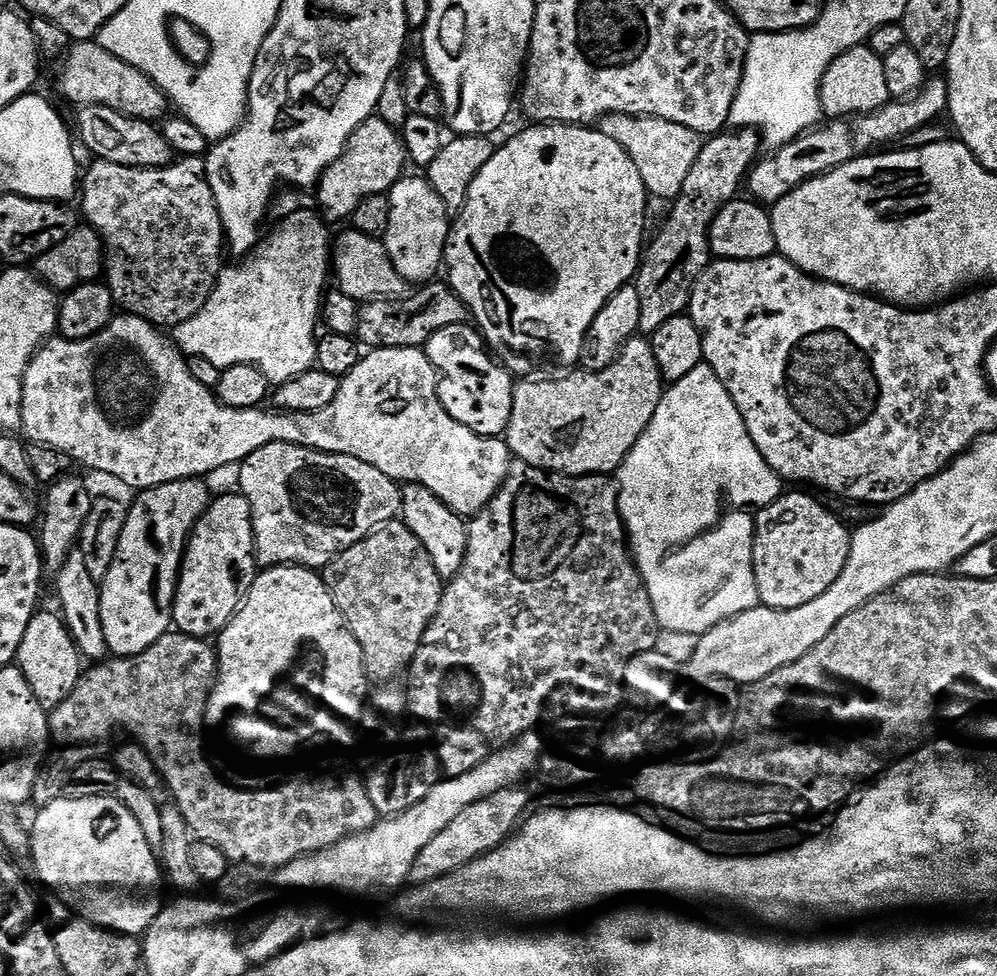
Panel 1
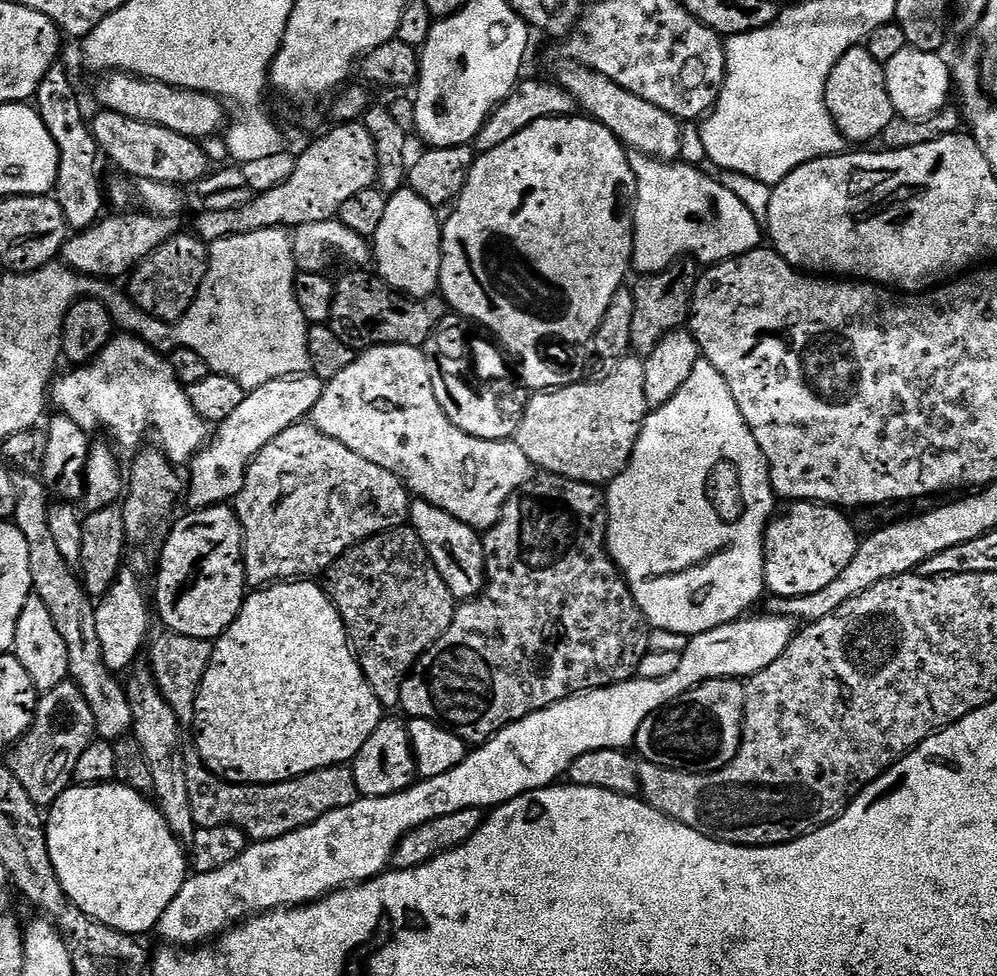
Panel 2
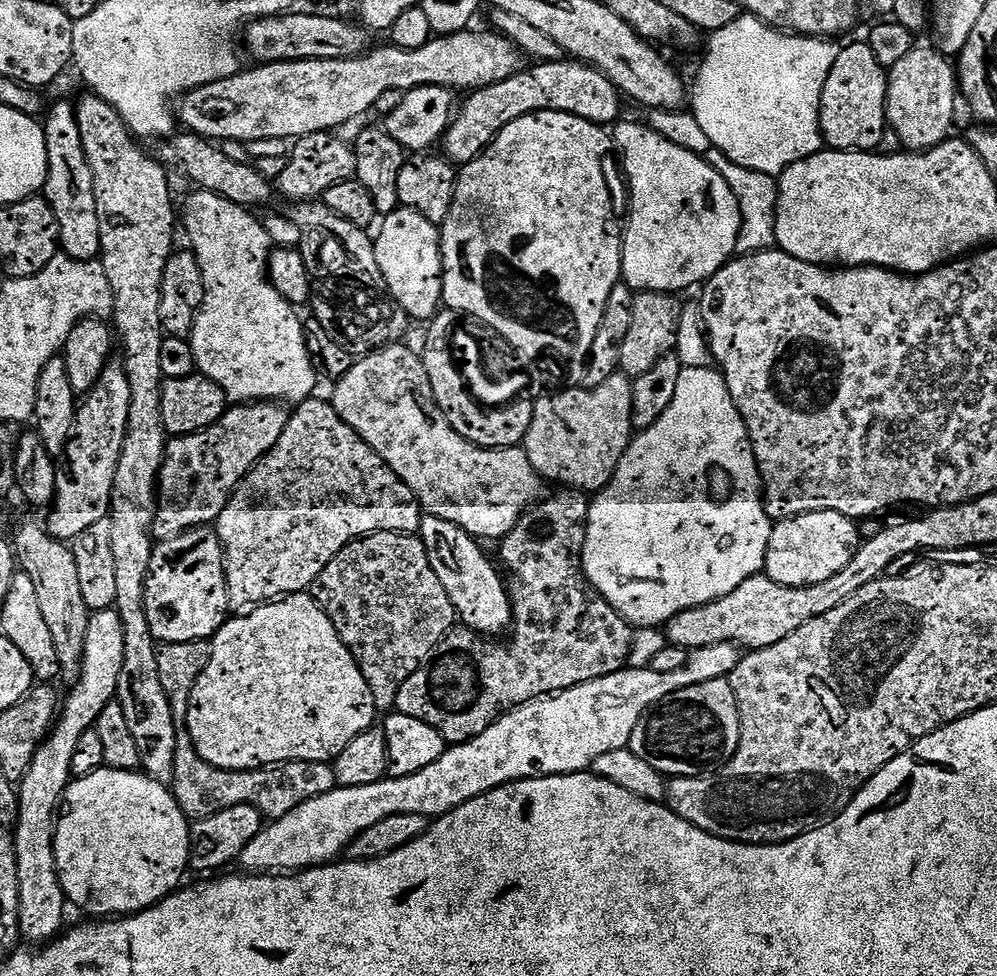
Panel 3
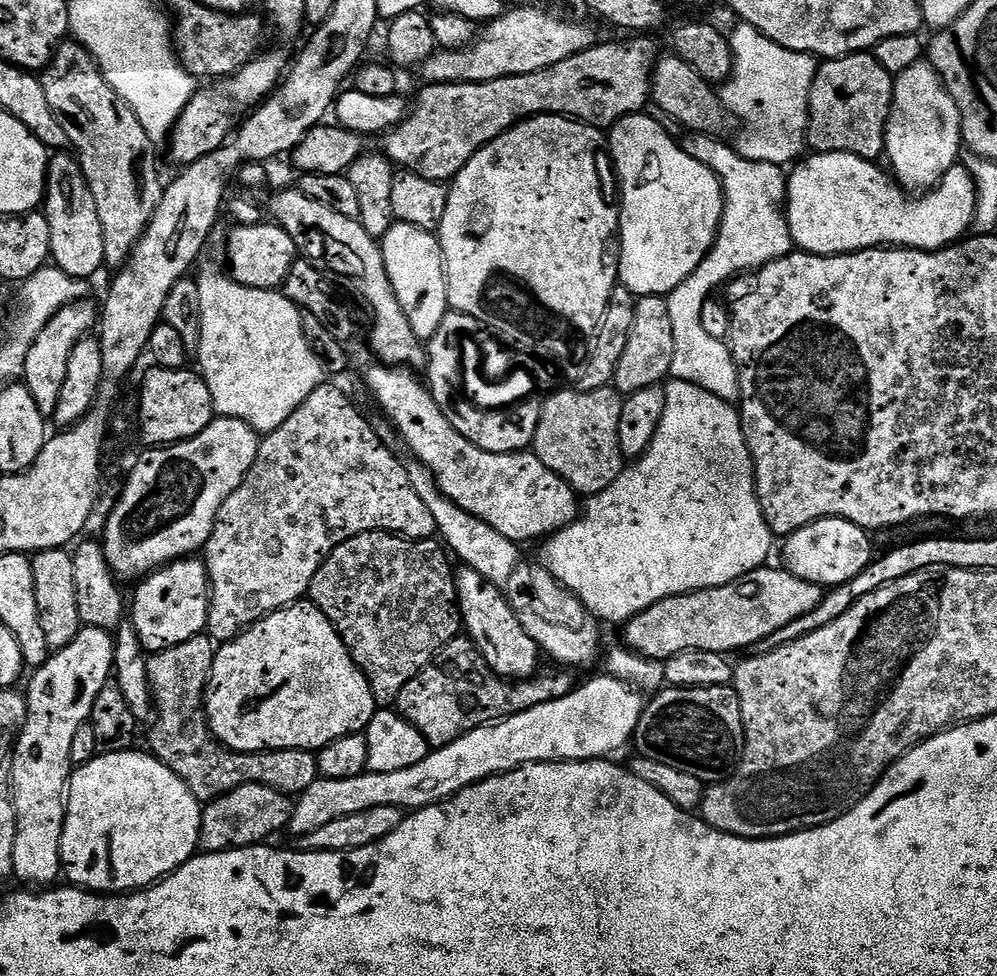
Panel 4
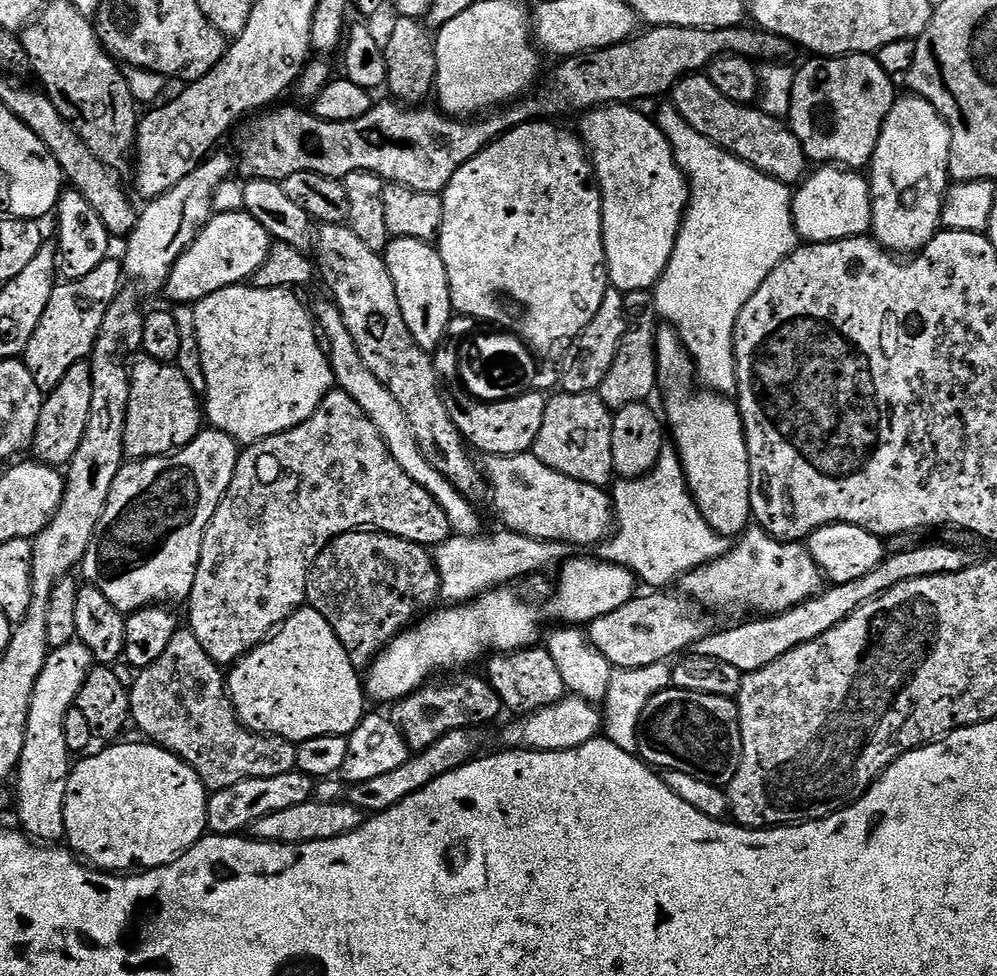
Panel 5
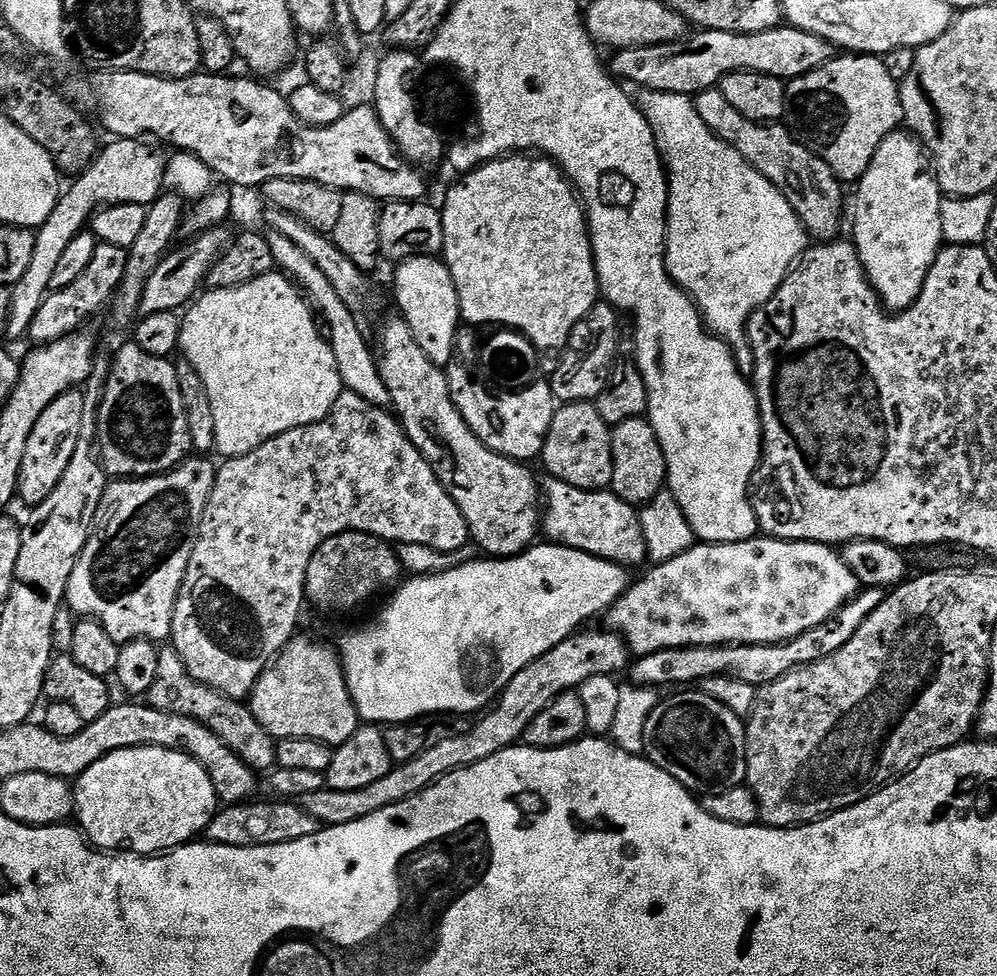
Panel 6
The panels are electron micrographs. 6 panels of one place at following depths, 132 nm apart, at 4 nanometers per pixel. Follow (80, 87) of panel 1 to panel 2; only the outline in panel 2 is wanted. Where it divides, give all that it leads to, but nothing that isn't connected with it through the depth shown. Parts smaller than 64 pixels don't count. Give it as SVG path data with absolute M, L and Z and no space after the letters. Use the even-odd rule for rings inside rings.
M105 72L97 80L100 81L96 84L96 100L103 111L117 112L126 118L134 118L138 122L154 126L166 126L166 130L174 130L174 134L199 141L207 136L217 135L225 127L225 101L208 92L186 90L157 80L145 80L130 72Z

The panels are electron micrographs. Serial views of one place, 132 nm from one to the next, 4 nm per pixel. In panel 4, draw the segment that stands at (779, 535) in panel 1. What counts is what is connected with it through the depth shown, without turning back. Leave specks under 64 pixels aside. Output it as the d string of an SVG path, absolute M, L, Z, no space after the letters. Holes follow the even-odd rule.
M828 516L824 520L815 520L802 526L802 530L792 532L783 541L783 567L790 574L806 582L821 584L826 590L837 588L839 584L850 582L862 574L874 559L872 540L867 531L849 520L839 520L837 516Z

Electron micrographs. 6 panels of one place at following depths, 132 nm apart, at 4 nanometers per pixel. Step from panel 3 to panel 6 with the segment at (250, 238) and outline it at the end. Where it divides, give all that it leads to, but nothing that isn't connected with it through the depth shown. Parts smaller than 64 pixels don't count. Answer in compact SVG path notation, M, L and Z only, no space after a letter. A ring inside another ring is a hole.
M273 270L267 272L265 276L257 280L251 280L249 284L242 284L237 288L213 288L205 291L183 313L180 322L179 351L182 353L183 359L190 361L194 368L198 370L202 382L206 382L206 394L210 394L210 407L214 409L215 451L217 453L221 452L221 457L231 458L233 456L241 456L242 454L250 454L250 450L258 450L258 446L262 446L270 438L274 438L286 430L301 428L326 418L330 414L334 402L338 402L340 393L345 391L344 383L338 370L338 362L332 353L332 346L322 335L321 329L320 332L316 329L317 317L314 315L314 312L314 317L312 317L311 311L313 312L313 309L310 307L309 301L302 295L301 289L287 275Z

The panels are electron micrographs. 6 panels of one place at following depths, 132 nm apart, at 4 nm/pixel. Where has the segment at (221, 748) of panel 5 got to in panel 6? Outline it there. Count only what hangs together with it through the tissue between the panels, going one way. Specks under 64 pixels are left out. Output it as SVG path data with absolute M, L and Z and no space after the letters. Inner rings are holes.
M174 647L160 648L158 675L154 678L154 686L150 686L150 690L146 693L146 700L153 708L186 714L207 725L218 734L218 738L222 738L226 746L230 746L254 770L261 770L260 768L272 770L277 767L276 745L278 741L262 727L258 718L254 718L251 707L192 677Z

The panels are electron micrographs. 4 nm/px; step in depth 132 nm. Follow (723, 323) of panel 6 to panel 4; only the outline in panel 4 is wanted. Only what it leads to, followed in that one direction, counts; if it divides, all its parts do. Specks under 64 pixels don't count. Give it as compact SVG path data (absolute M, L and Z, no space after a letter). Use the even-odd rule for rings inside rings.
M700 132L685 137L682 140L684 152L690 154L690 158L698 158L698 162L708 167L724 187L724 213L716 241L712 243L711 250L698 270L694 270L694 274L690 274L682 286L666 296L670 306L670 322L674 326L671 379L702 386L702 390L710 390L714 398L722 398L728 404L735 405L740 399L740 375L731 347L704 329L704 303L708 295L715 288L722 287L731 276L759 270L772 260L780 260L793 251L786 215L788 176L779 164L742 158L731 143L723 144L723 139L704 136Z

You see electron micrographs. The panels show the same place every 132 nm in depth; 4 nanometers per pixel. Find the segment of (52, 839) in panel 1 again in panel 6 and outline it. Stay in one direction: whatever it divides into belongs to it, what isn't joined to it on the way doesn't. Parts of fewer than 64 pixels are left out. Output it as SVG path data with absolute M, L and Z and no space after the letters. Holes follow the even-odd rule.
M123 748L117 752L111 752L102 757L98 762L94 762L94 766L90 766L90 770L83 772L74 784L74 795L76 797L76 807L74 809L75 819L78 821L79 827L85 836L95 847L101 850L119 853L123 850L128 854L138 856L150 856L153 854L163 854L173 848L180 847L181 844L187 844L195 841L196 836L207 829L208 823L212 821L212 817L218 811L218 801L216 799L216 791L210 782L210 774L206 774L206 770L192 756L186 752L175 752L169 748Z

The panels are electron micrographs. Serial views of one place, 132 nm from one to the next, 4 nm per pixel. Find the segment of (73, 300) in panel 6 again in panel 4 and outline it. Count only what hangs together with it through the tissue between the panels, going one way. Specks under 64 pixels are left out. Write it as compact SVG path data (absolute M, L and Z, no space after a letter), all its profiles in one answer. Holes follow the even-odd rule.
M91 299L75 300L73 304L62 306L46 326L34 338L28 347L22 382L30 390L30 398L34 398L38 410L44 417L55 417L58 401L62 395L62 385L66 383L66 369L70 363L70 354L74 354L74 346L84 336L89 335L98 324L98 308L91 304Z

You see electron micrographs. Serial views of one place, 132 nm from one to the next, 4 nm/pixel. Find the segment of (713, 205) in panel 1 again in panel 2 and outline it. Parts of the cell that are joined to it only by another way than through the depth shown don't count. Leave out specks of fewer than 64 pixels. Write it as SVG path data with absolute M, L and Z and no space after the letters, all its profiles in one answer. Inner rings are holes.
M681 258L672 267L644 274L639 277L640 281L634 284L634 322L630 329L630 342L632 352L643 358L649 356L666 338L666 334L673 332L675 328L685 327L689 323L692 311L692 296L696 292L696 281L702 275L697 261L691 258ZM697 268L697 269L696 269Z

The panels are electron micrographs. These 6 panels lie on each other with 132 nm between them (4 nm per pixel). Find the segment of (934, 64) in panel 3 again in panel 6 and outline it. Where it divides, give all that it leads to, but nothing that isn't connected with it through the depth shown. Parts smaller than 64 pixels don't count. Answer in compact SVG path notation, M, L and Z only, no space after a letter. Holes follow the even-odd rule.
M907 131L890 133L882 146L878 146L878 154L874 154L857 188L860 189L856 192L856 217L852 220L850 233L856 245L856 253L881 304L893 313L903 312L922 294L930 266L934 266L936 256L944 244L940 209L942 193L924 145Z

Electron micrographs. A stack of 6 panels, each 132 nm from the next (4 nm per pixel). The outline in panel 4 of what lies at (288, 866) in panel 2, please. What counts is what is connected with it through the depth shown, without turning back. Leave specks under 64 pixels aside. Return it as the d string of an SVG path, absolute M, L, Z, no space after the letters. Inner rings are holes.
M607 674L596 676L584 685L573 687L570 694L557 700L546 702L542 706L534 706L534 710L526 710L509 720L501 720L487 725L454 742L450 746L429 751L418 766L410 766L410 770L394 770L394 774L374 774L367 771L358 778L342 778L341 780L316 780L301 792L292 810L292 820L287 831L293 832L296 838L318 830L318 826L326 826L326 822L334 822L334 818L346 818L350 814L358 814L362 810L370 810L374 806L398 806L405 810L425 808L437 804L440 800L448 800L472 784L491 776L501 776L504 772L513 772L527 764L551 764L562 760L599 760L611 757L624 743L631 741L636 735L636 727L644 712L646 700L632 685L622 680L615 680Z

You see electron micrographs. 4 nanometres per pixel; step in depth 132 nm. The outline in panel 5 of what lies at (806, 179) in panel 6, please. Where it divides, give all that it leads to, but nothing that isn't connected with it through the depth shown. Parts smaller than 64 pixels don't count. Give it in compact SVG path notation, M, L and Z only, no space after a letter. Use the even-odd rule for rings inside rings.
M708 75L685 76L672 89L670 99L682 118L686 118L686 122L694 126L698 134L717 144L722 151L745 160L759 172L789 186L799 185L809 175L810 161L802 150L802 142L798 142L798 138L781 117L771 116L760 106L730 102L730 98L724 97L714 87L714 82L710 82Z

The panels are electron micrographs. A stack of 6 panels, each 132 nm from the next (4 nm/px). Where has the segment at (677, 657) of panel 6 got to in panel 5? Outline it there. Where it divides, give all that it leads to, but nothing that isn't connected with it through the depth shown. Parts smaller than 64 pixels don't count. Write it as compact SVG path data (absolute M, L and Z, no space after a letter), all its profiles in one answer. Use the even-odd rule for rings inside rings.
M928 544L925 548L908 548L905 552L894 553L893 556L891 553L884 563L879 564L870 574L866 574L866 578L825 587L819 596L794 606L789 612L780 612L777 616L752 618L739 623L742 625L738 628L726 628L722 632L711 631L694 645L694 652L702 658L714 658L718 662L738 666L738 670L743 673L762 670L770 666L770 662L778 662L782 654L790 654L790 650L814 638L824 636L826 630L834 630L834 626L838 626L847 616L854 614L854 610L858 610L865 602L876 599L894 586L923 576L961 572L969 563L970 557L962 549L951 548L948 544Z

